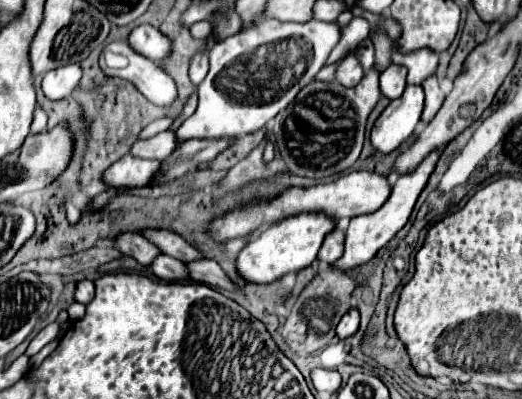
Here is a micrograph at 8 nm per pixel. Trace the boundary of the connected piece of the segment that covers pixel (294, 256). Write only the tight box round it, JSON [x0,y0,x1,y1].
[236,211,336,283]

